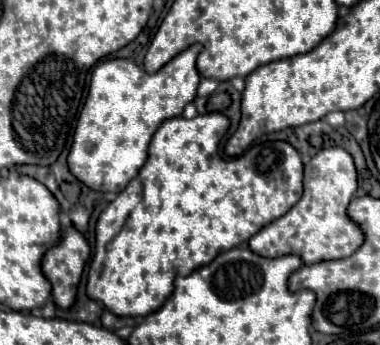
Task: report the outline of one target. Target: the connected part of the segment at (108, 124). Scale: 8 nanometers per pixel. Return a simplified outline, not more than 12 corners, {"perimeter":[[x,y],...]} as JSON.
{"perimeter":[[193,43],[153,75],[93,69],[67,157],[95,191],[127,187],[201,81]]}

